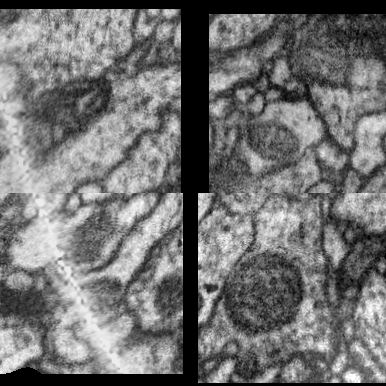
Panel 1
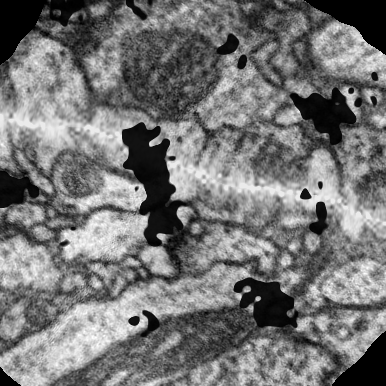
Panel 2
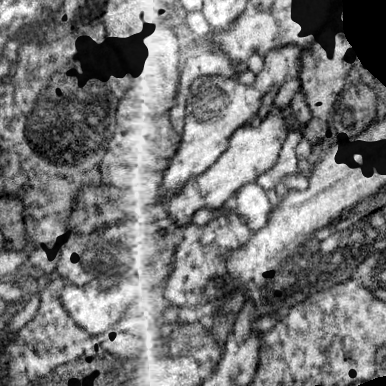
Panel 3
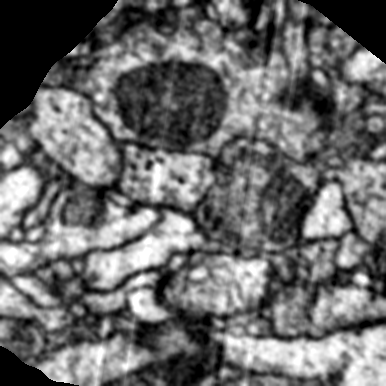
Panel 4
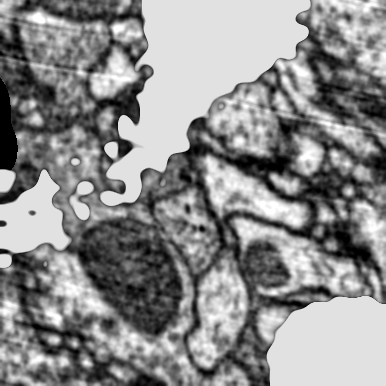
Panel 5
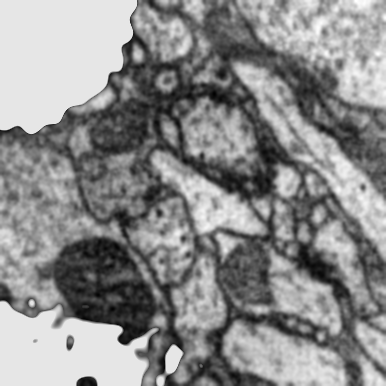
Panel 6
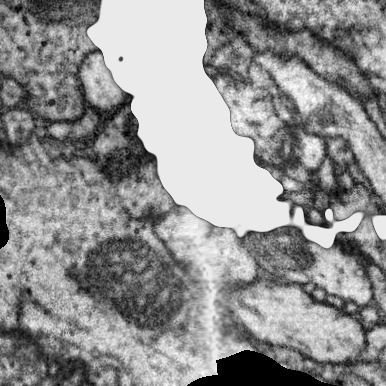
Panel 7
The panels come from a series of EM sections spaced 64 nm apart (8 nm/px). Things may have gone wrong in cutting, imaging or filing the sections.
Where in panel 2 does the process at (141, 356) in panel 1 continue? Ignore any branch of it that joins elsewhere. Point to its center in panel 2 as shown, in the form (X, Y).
(50, 91)

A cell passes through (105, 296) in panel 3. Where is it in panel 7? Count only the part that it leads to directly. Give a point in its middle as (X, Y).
(102, 75)

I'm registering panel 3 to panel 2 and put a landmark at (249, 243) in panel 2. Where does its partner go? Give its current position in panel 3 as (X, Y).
(185, 270)

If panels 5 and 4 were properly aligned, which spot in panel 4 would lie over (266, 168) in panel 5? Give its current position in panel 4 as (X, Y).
(161, 276)

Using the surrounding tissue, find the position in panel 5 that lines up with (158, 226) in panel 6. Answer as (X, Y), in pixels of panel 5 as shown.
(183, 211)

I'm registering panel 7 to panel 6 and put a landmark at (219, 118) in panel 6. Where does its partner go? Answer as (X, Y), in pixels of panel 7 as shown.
(233, 98)

